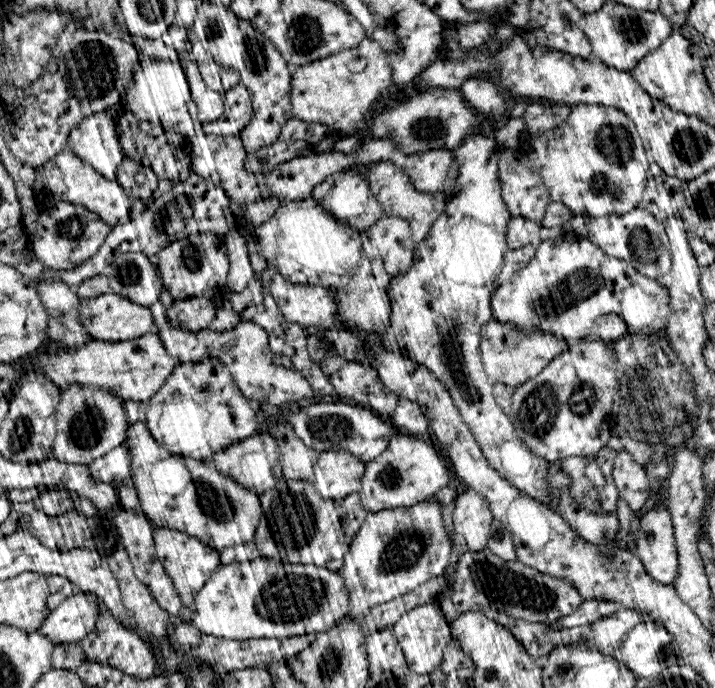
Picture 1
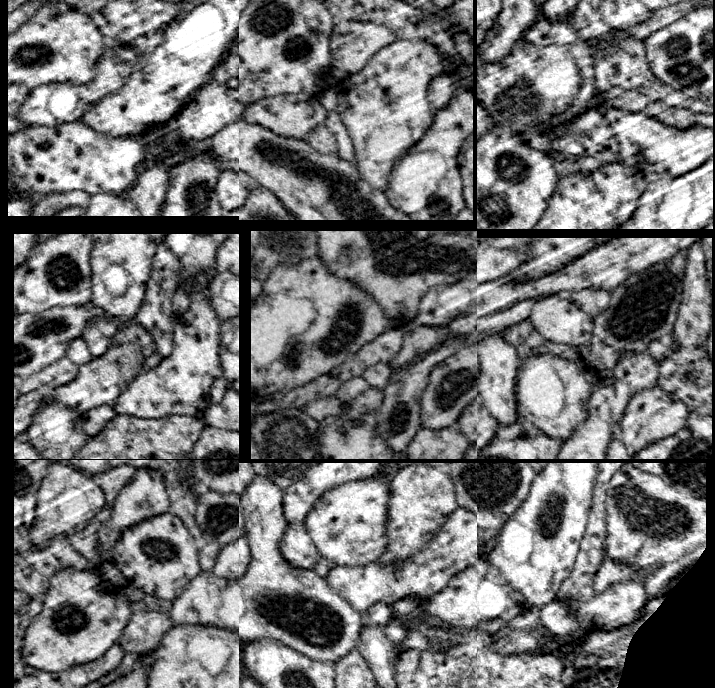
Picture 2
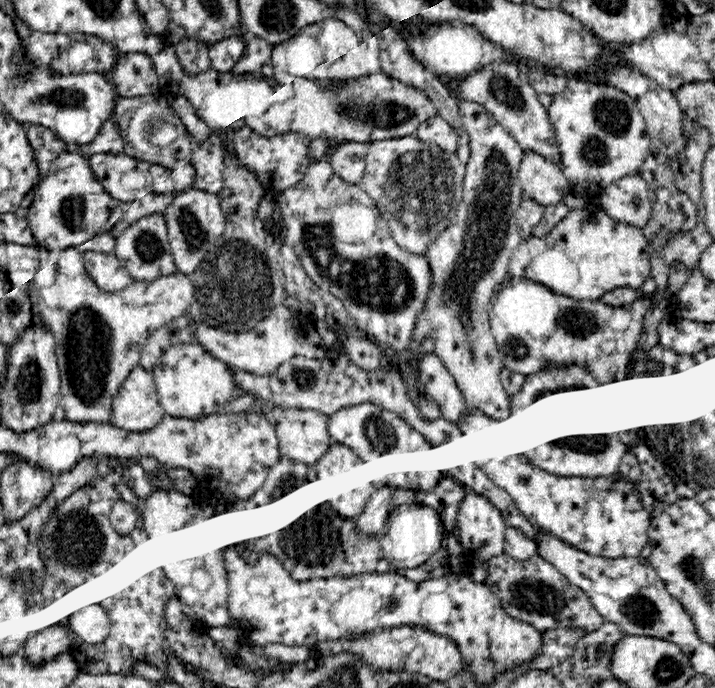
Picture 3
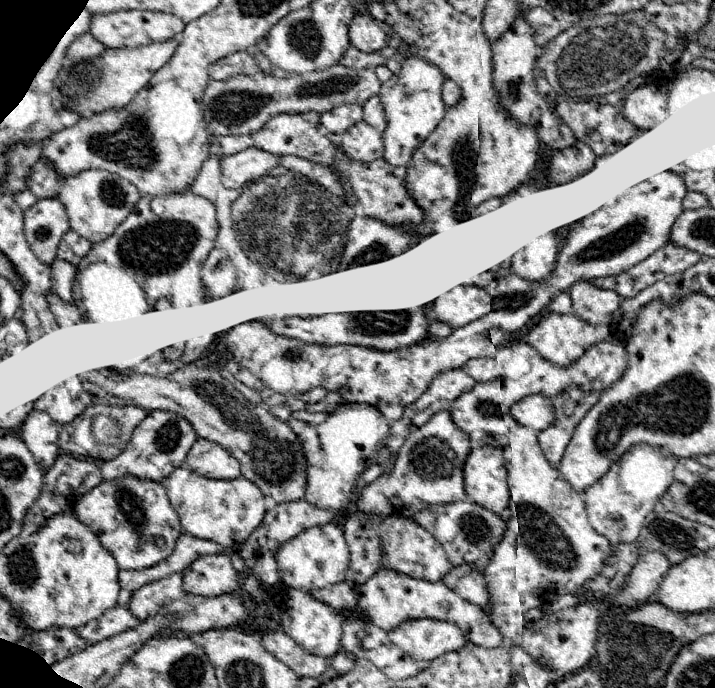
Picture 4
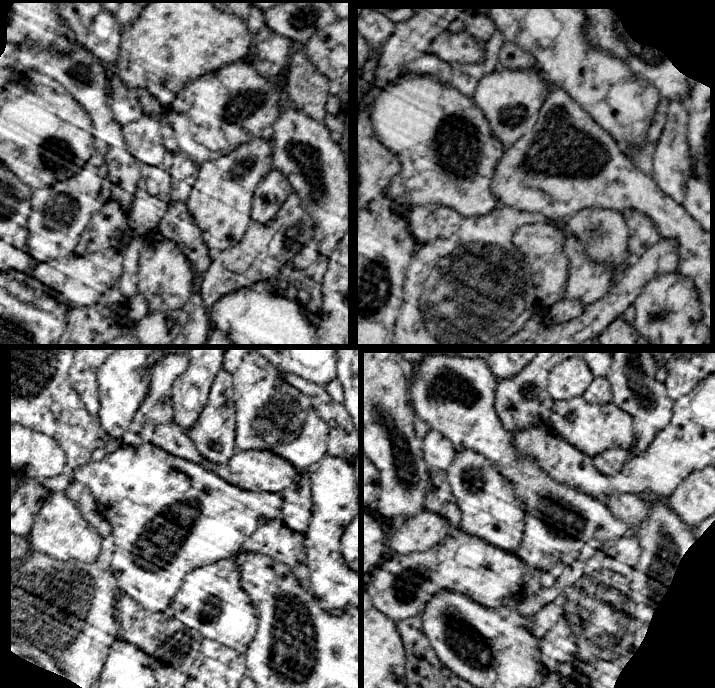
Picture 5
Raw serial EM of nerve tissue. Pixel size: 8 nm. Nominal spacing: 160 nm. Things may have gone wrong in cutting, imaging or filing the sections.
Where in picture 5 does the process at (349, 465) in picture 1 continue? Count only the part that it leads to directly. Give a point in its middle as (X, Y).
(265, 472)

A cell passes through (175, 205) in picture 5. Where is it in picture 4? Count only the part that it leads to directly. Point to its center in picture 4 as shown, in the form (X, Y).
(259, 551)

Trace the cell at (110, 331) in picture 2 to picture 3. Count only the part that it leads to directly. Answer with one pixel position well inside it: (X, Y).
(256, 60)

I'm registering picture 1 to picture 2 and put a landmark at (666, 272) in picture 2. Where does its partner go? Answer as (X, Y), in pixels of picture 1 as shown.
(558, 596)

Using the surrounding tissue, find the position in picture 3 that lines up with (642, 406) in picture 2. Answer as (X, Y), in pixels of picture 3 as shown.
(438, 632)

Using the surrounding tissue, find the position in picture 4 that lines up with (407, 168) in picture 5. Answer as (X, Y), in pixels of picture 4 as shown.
(167, 297)

